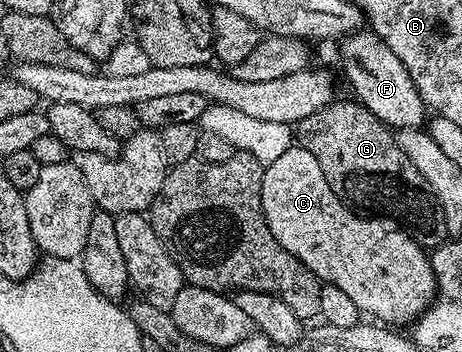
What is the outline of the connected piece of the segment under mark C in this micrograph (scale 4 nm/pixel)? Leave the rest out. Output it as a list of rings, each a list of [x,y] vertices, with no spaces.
[[[293,147],[282,151],[278,159],[267,162],[262,179],[262,207],[266,223],[278,243],[282,243],[282,247],[286,247],[286,251],[299,259],[323,284],[342,287],[342,291],[358,303],[361,314],[368,316],[369,313],[372,316],[369,318],[380,323],[393,321],[396,325],[407,326],[437,300],[438,288],[432,259],[424,246],[407,228],[398,227],[395,220],[380,215],[361,215],[345,204],[340,194],[330,187],[322,167],[318,167],[318,159],[314,159],[310,151]]]

